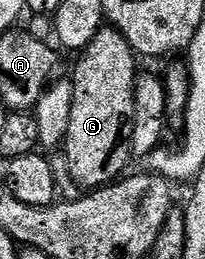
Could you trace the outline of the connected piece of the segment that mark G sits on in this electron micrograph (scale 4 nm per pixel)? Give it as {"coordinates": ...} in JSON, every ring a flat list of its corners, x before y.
{"coordinates":[[108,25,97,33,94,41,90,41,90,45,84,48,77,59,80,60,76,63,76,72,70,76,74,89,74,101,70,109,70,129,62,144,62,151,68,154,66,167,71,174,71,182,86,187,82,189,99,189,121,178,129,170,128,162,133,162,134,159,129,140,132,138,138,56,128,43,127,37,115,27]]}

